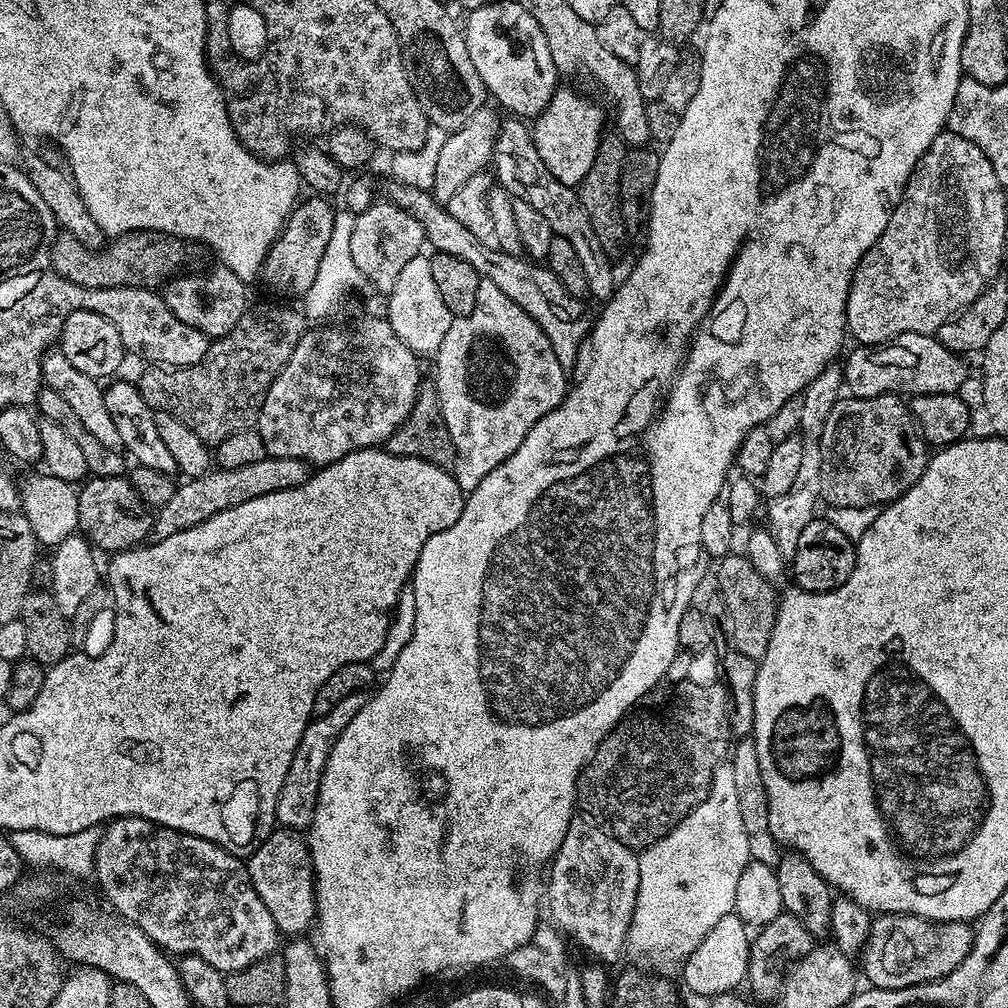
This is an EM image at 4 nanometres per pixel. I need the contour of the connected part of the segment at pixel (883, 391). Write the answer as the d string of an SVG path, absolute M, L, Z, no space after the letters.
M898 334L898 338L888 340L885 344L877 344L871 348L868 346L853 347L853 352L842 360L843 387L851 395L862 398L874 398L875 396L898 396L911 398L922 394L950 394L959 393L960 387L968 380L968 368L963 364L957 353L951 352L942 342L932 334Z

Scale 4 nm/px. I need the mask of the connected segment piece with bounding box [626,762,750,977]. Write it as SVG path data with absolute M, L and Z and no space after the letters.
M731 763L718 765L708 797L662 839L643 849L639 857L637 894L628 927L626 956L641 970L669 977L683 965L704 936L723 917L734 912L738 878L750 861Z

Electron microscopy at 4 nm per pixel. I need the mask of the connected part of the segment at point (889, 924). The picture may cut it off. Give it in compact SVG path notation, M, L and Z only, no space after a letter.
M880 914L872 921L868 943L862 951L864 976L874 988L909 988L915 984L929 984L946 978L954 970L964 967L966 954L970 954L976 933L971 923L962 920L927 920L921 916Z

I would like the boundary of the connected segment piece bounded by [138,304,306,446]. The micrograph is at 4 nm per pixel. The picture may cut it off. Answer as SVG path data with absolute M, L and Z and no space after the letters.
M260 304L249 307L227 336L219 337L209 343L206 358L202 362L194 362L194 366L166 366L165 364L148 364L145 372L138 379L138 387L142 398L156 412L174 414L178 422L186 422L198 438L209 446L222 442L222 438L230 438L230 434L238 434L238 430L256 427L256 419L262 410L262 402L278 374L290 362L290 354L294 354L294 346L304 337L306 320L299 311L287 308L284 304Z

